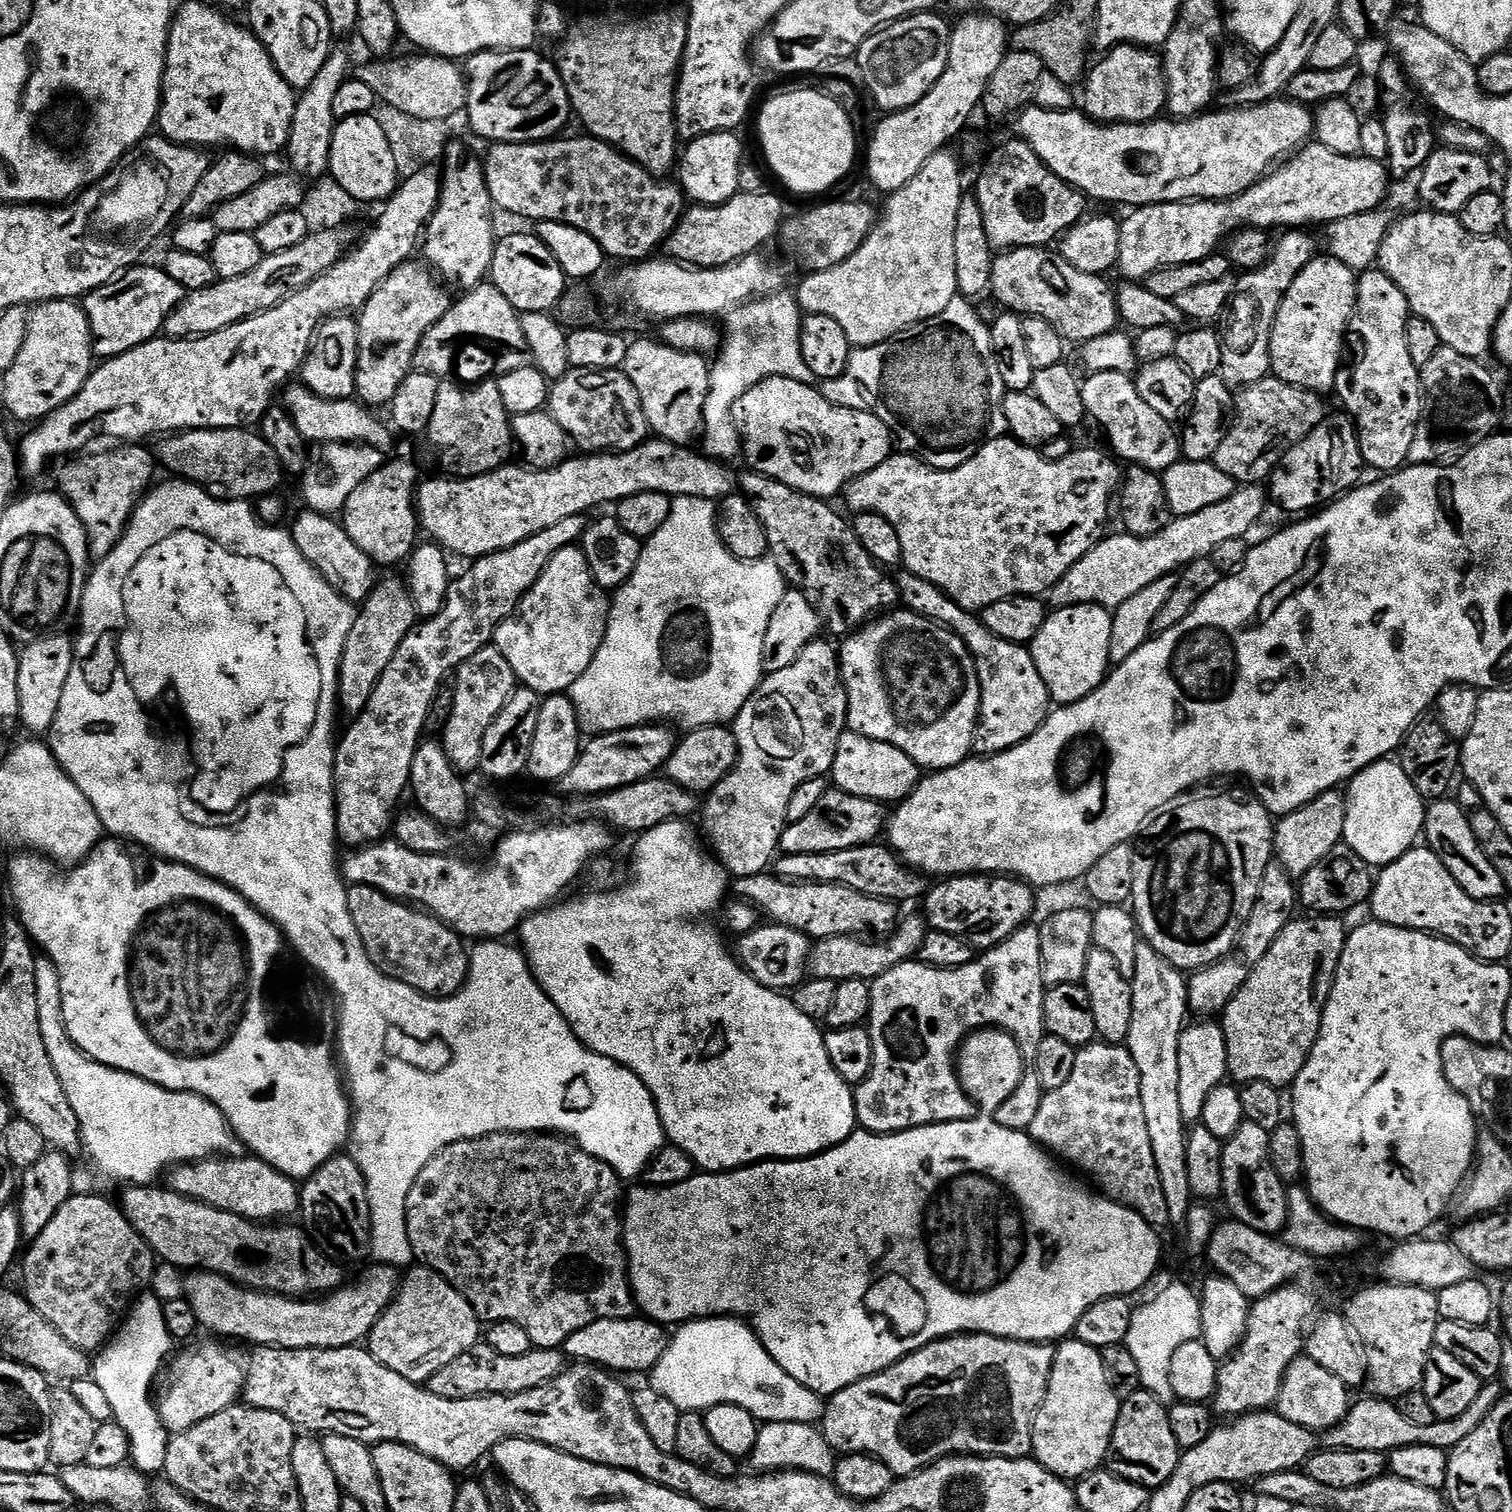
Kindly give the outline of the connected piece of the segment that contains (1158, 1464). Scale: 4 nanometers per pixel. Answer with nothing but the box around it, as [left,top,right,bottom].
[1107,1391,1182,1490]

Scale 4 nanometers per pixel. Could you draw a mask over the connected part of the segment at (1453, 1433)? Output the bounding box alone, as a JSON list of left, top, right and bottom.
[1324,1382,1502,1453]

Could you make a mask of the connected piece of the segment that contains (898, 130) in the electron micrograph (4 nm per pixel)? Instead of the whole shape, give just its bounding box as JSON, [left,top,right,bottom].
[868,14,1010,194]

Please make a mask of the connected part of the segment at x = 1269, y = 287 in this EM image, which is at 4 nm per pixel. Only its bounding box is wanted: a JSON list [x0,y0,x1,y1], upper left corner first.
[1226,230,1317,336]

